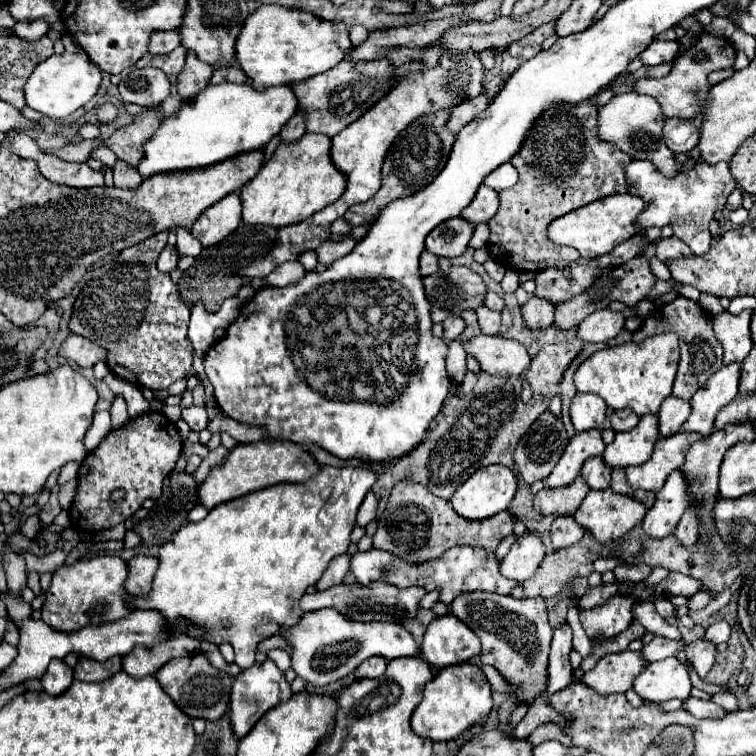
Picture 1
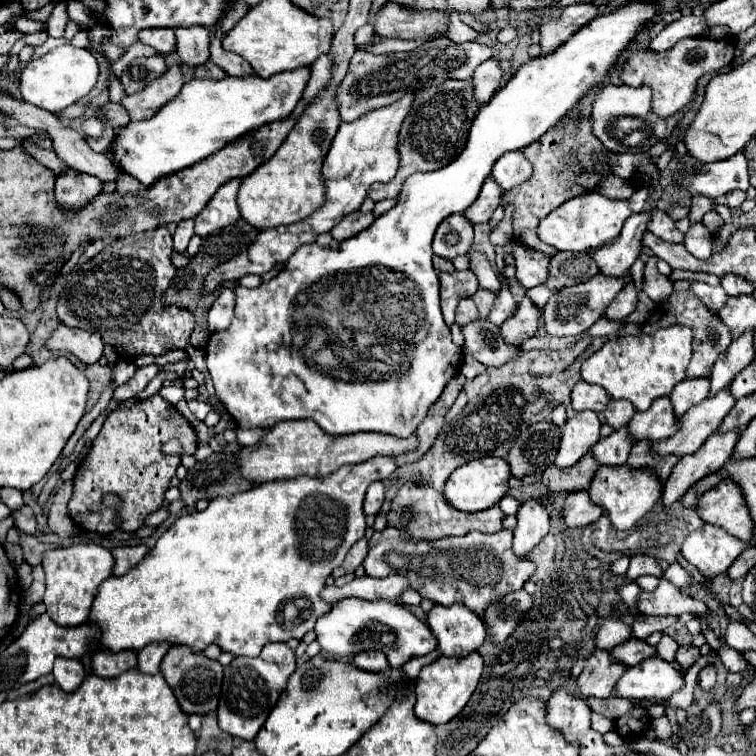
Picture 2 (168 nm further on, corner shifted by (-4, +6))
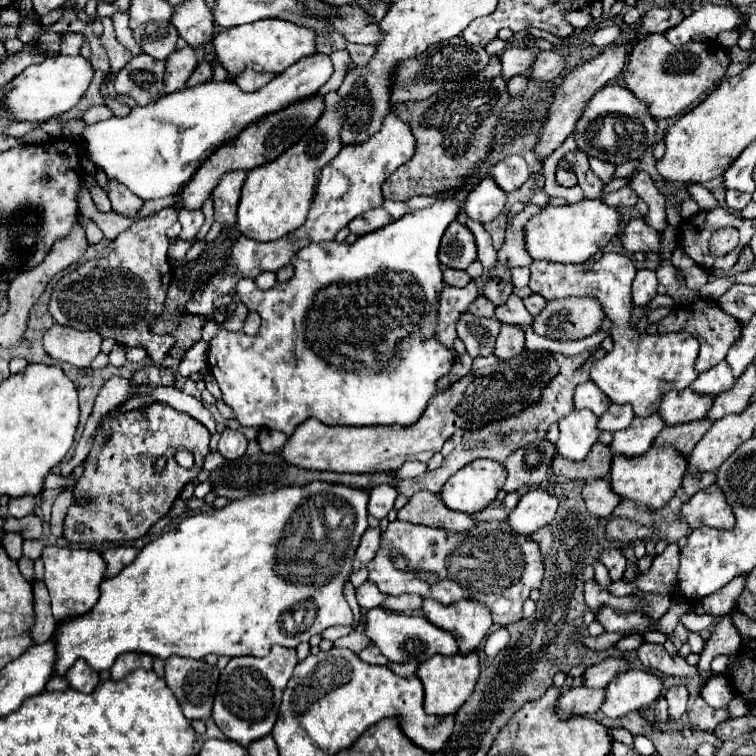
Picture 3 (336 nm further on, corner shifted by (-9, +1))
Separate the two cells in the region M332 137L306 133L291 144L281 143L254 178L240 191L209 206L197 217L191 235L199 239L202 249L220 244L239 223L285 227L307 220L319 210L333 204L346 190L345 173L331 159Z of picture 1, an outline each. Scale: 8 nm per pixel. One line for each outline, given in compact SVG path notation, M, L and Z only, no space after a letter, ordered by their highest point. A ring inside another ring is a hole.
M306 133L296 142L281 143L273 156L259 169L258 174L237 192L242 204L242 223L275 227L298 224L298 222L307 220L313 213L341 198L346 190L347 176L335 166L334 160L331 159L331 146L332 137L321 133Z
M238 193L227 194L225 198L209 206L197 217L191 235L199 239L202 249L220 244L242 223L242 204Z

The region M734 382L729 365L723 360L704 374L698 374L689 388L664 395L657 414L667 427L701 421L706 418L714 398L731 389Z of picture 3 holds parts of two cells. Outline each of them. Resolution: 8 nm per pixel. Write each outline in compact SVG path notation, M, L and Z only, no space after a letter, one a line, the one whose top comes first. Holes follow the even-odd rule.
M723 360L704 374L698 374L698 377L689 385L689 389L701 397L715 398L731 389L734 382L729 365Z
M689 388L670 391L660 402L657 414L664 420L665 426L680 426L705 419L713 401L714 398L701 397Z

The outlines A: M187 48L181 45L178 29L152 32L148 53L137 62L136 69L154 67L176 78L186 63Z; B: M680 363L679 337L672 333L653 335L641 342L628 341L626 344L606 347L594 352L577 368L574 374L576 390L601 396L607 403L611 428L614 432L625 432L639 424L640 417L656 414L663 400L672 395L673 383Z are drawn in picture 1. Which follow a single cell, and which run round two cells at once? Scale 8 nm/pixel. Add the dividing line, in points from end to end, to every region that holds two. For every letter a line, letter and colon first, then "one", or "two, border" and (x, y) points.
A: two, border (180, 45), (177, 45), (167, 53), (148, 53)
B: two, border (609, 412), (614, 409), (629, 408), (640, 416)

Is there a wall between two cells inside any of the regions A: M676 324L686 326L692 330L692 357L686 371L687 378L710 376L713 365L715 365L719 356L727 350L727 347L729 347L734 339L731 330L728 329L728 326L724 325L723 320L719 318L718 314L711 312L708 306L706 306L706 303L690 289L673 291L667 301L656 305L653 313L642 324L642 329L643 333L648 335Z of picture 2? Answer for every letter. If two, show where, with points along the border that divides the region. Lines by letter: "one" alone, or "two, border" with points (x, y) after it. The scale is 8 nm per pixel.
A: one

